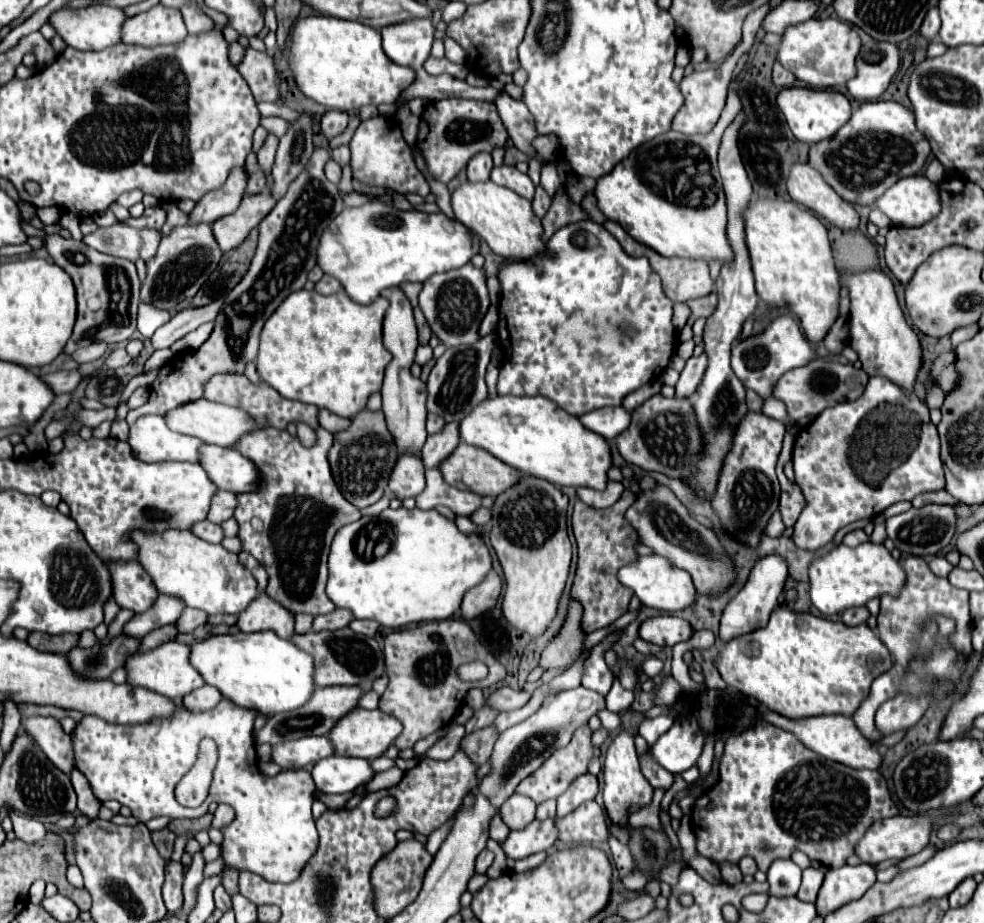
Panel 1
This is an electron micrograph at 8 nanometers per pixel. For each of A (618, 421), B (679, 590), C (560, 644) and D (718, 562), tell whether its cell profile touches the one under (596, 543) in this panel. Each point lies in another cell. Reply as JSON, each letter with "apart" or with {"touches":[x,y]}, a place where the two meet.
{"A":"apart","B":{"touches":[619,580]},"C":{"touches":[582,614]},"D":{"touches":[629,523]}}

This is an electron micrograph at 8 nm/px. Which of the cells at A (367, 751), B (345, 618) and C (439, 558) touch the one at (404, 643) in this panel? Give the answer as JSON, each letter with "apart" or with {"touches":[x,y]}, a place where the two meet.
{"A":{"touches":[397,719]},"B":"apart","C":{"touches":[424,622]}}

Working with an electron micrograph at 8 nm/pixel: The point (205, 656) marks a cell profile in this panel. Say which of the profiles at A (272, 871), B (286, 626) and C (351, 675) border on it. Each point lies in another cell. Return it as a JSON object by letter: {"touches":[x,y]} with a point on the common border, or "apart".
{"A":{"touches":[240,705]},"B":{"touches":[263,630]},"C":{"touches":[312,658]}}

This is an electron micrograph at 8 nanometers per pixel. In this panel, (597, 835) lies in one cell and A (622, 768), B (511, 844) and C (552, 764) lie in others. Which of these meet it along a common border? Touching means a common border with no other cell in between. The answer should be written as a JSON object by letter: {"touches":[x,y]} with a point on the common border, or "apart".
{"A":{"touches":[607,814]},"B":{"touches":[556,831]},"C":"apart"}

